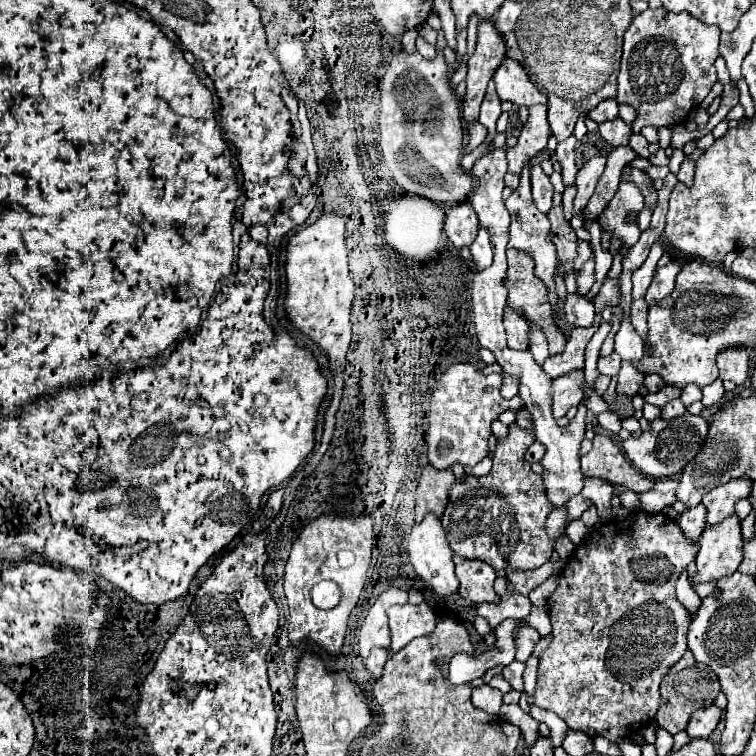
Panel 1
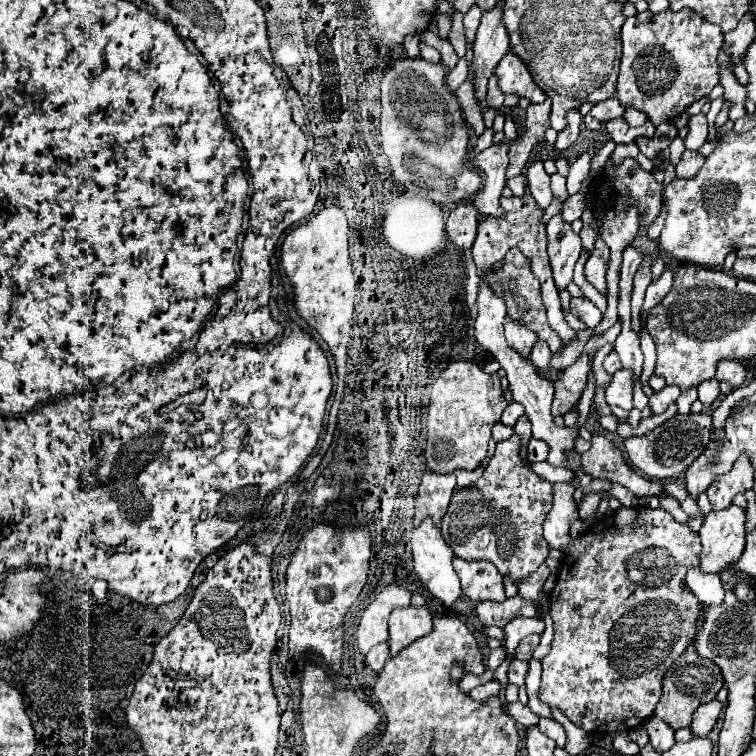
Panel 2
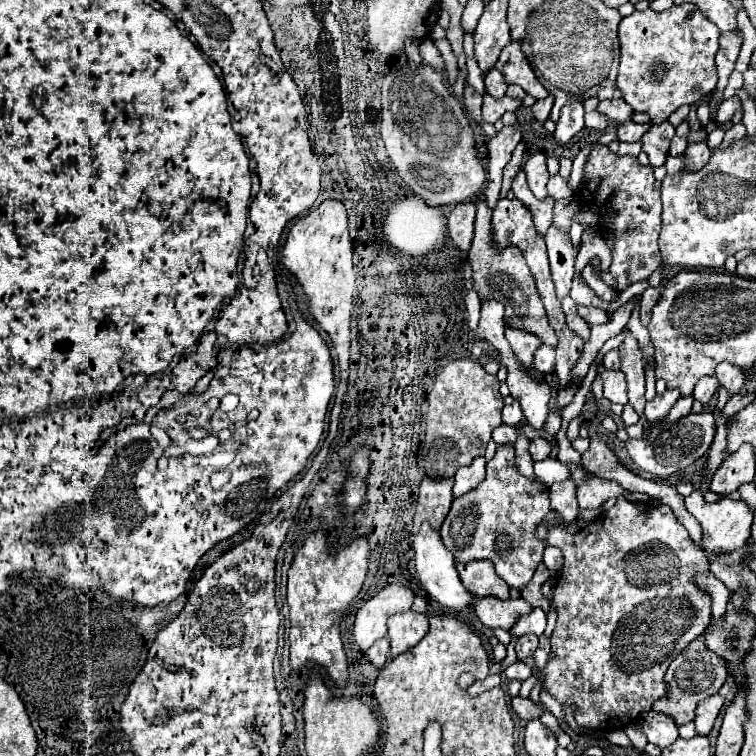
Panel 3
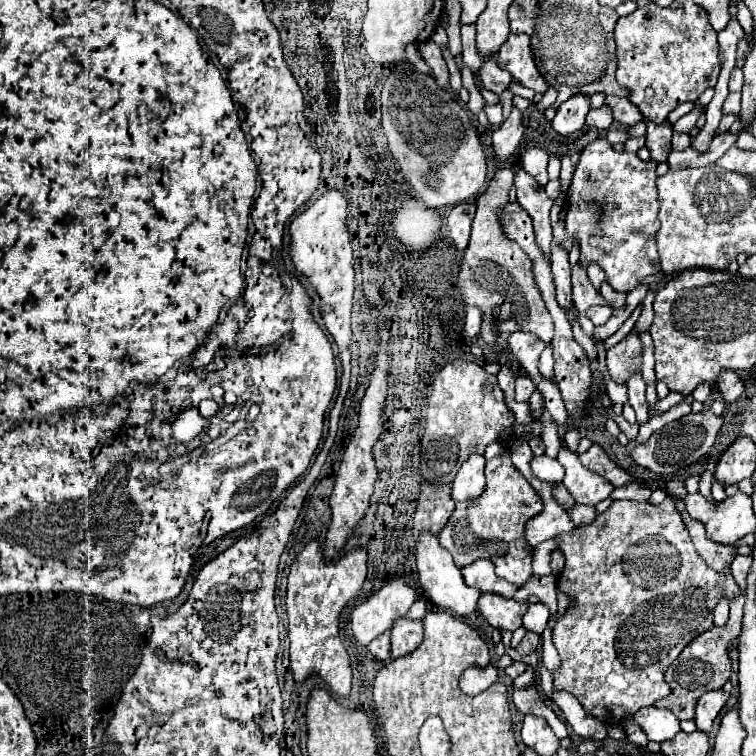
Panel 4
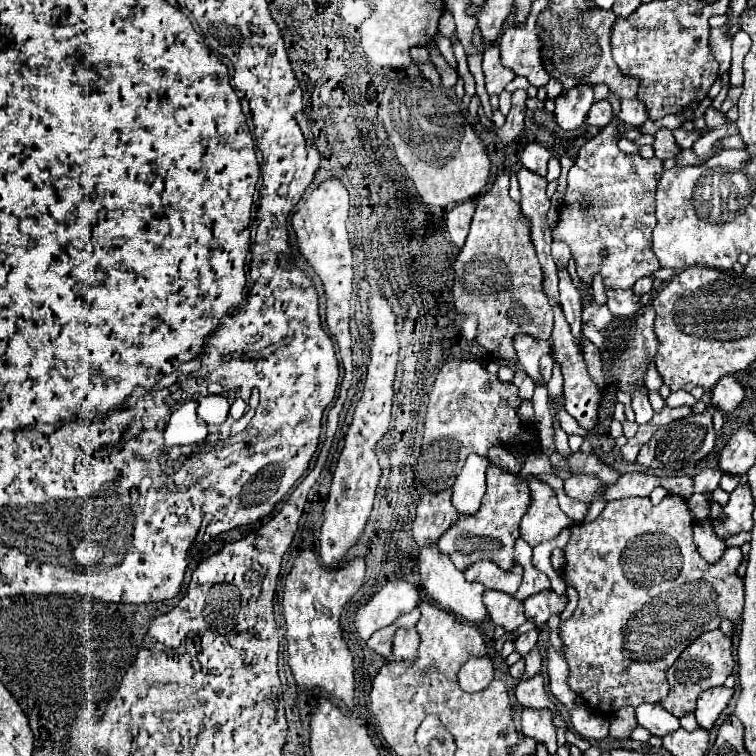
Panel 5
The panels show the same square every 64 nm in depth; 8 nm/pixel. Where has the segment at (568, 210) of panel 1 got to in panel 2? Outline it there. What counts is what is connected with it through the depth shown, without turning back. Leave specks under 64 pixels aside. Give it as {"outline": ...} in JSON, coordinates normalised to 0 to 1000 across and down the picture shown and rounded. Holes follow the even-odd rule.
{"outline":[[[779,196],[766,209],[755,216],[753,230],[749,234],[749,249],[753,261],[766,254],[770,247],[770,243],[780,225],[784,198],[791,198],[791,196]]]}

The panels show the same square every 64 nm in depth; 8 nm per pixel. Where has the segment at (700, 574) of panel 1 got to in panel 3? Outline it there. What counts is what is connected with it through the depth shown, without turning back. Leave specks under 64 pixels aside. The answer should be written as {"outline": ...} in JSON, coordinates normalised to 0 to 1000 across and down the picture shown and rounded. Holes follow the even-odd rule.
{"outline":[[[915,651],[913,656],[905,659],[907,675],[926,690],[929,696],[929,720],[931,728],[939,728],[939,733],[958,733],[958,730],[971,730],[974,725],[981,725],[987,714],[992,712],[992,696],[995,696],[995,675],[984,661],[968,661],[968,659],[955,659],[952,664],[934,667],[929,661],[926,651]]]}

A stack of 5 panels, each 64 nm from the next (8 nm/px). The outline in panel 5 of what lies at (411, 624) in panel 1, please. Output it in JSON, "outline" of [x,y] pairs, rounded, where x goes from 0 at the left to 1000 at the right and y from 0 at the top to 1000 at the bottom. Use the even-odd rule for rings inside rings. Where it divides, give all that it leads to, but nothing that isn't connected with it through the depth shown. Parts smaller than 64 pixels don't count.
{"outline":[[[529,831],[521,836],[521,854],[519,854],[519,868],[521,873],[540,873],[548,876],[550,860],[553,860],[553,836],[550,831]]]}

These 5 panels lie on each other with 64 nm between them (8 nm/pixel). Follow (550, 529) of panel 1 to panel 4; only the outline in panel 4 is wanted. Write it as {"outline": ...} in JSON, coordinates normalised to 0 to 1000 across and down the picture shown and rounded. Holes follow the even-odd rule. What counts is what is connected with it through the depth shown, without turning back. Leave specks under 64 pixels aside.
{"outline":[[[739,639],[731,643],[730,653],[733,660],[747,673],[751,675],[755,672],[761,661],[757,659],[749,644],[745,639]],[[889,659],[873,669],[860,664],[812,661],[810,669],[778,693],[759,698],[754,706],[734,709],[749,749],[738,762],[738,780],[749,786],[757,802],[735,820],[730,849],[741,865],[741,884],[730,889],[733,913],[749,913],[767,926],[775,944],[804,960],[817,960],[828,947],[886,918],[878,889],[897,870],[905,854],[923,839],[939,833],[942,807],[952,788],[974,791],[979,786],[968,759],[950,759],[929,743],[910,701],[892,675]]]}

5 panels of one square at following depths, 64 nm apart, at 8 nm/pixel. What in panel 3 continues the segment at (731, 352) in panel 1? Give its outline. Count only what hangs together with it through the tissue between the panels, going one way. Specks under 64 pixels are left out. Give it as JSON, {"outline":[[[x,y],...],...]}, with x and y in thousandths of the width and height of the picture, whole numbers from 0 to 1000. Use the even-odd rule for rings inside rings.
{"outline":[[[955,479],[947,484],[947,500],[955,511],[963,513],[966,521],[976,521],[981,516],[984,508],[984,495],[976,484],[966,481],[966,479]]]}

